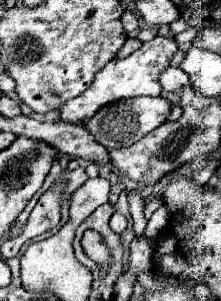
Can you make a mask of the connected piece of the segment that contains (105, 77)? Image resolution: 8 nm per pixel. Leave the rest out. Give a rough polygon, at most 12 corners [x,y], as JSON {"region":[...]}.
{"region":[[168,36],[110,60],[62,108],[84,122],[98,108],[132,96],[160,96],[160,74],[178,52]]}

